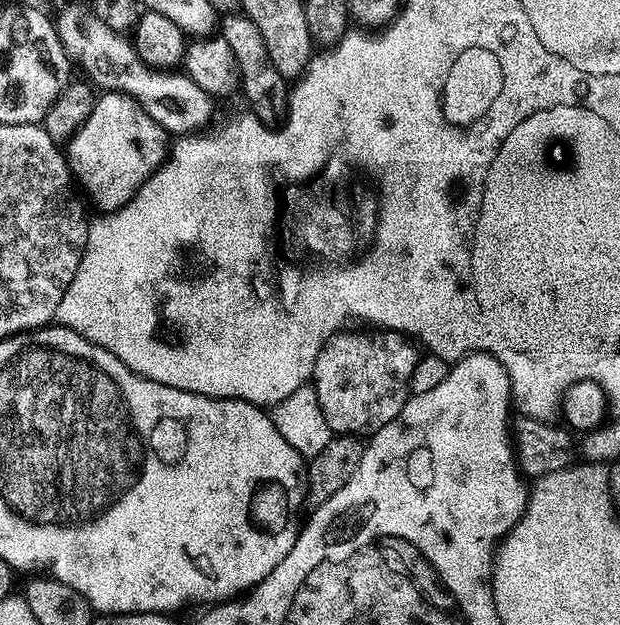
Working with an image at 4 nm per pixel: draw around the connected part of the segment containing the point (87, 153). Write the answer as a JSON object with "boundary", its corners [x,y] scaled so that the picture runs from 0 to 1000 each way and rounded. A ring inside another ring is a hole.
{"boundary":[[[168,147],[145,189],[110,226],[106,254],[121,293],[142,306],[140,318],[148,318],[163,341],[176,342],[213,322],[224,301],[258,270],[273,242],[273,213],[229,176],[216,155],[205,147]]]}

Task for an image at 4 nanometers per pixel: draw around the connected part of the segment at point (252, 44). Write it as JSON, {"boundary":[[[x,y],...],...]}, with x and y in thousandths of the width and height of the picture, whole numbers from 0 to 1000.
{"boundary":[[[382,22],[360,27],[353,34],[352,51],[368,69],[371,80],[377,80],[377,93],[387,114],[385,146],[394,147],[395,157],[406,165],[405,184],[418,189],[424,198],[450,200],[465,184],[468,134],[460,122],[442,112],[442,99],[435,99],[435,86],[429,86],[429,67],[423,67],[416,42],[410,42],[410,35],[403,35],[400,26]]]}

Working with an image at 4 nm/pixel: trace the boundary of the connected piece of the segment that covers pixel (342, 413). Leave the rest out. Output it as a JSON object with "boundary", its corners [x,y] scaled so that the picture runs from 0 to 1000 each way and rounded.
{"boundary":[[[606,528],[602,530],[602,538],[594,531],[560,530],[550,530],[523,552],[510,574],[500,614],[510,622],[513,650],[519,650],[526,682],[532,682],[537,694],[594,701],[602,691],[623,682],[623,675],[644,666],[648,650],[658,642],[663,600],[668,598],[674,574],[673,552],[647,533],[631,528]]]}

